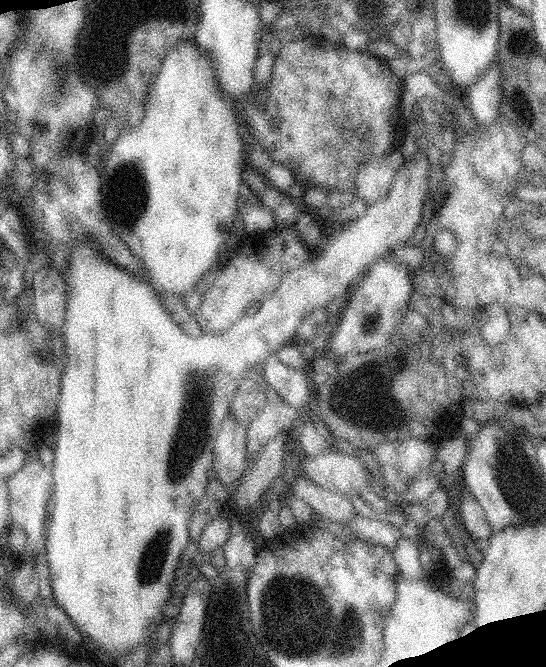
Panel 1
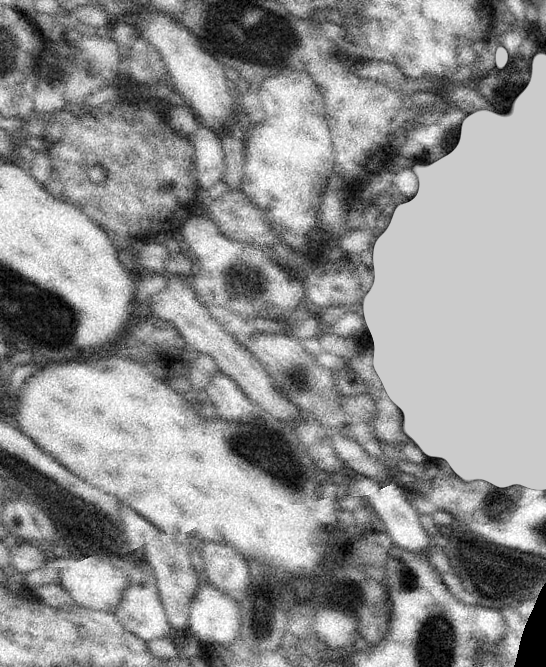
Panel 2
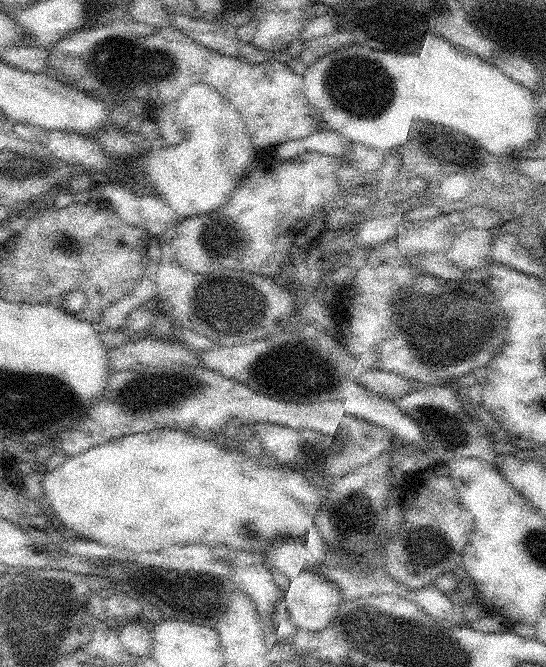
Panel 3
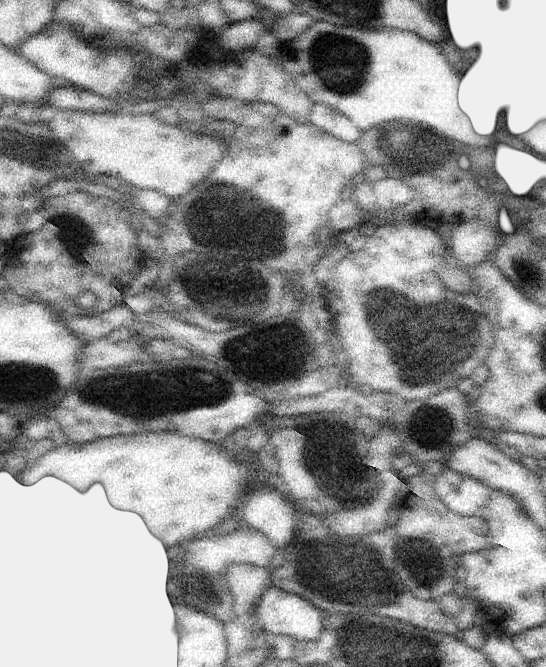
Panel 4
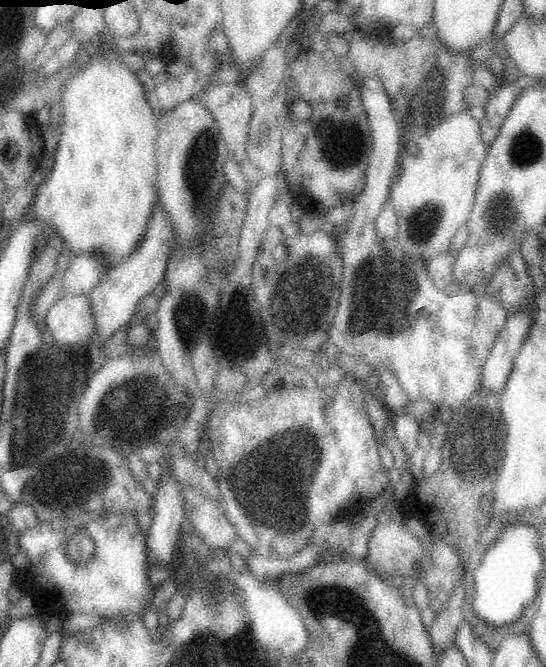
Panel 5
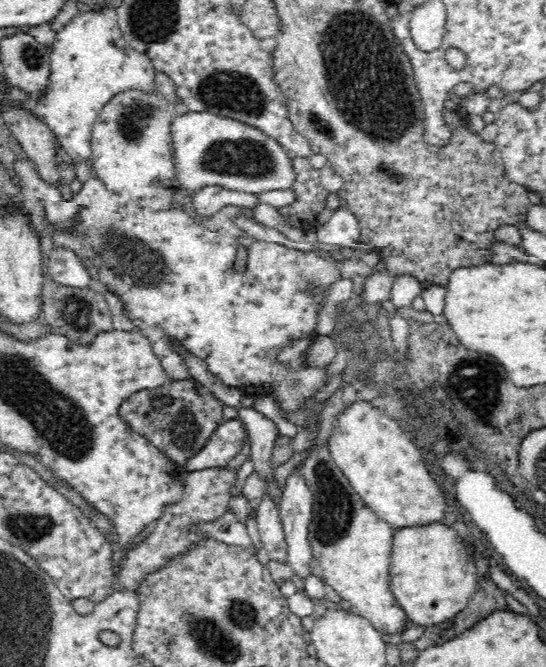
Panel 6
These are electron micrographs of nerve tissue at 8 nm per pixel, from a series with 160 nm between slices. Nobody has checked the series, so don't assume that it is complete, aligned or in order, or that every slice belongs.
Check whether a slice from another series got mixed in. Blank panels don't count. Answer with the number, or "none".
6

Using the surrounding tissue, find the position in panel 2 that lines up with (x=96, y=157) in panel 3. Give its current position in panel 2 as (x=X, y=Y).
(x=180, y=94)

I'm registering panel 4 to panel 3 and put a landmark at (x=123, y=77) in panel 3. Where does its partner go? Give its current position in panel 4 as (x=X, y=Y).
(x=119, y=60)

